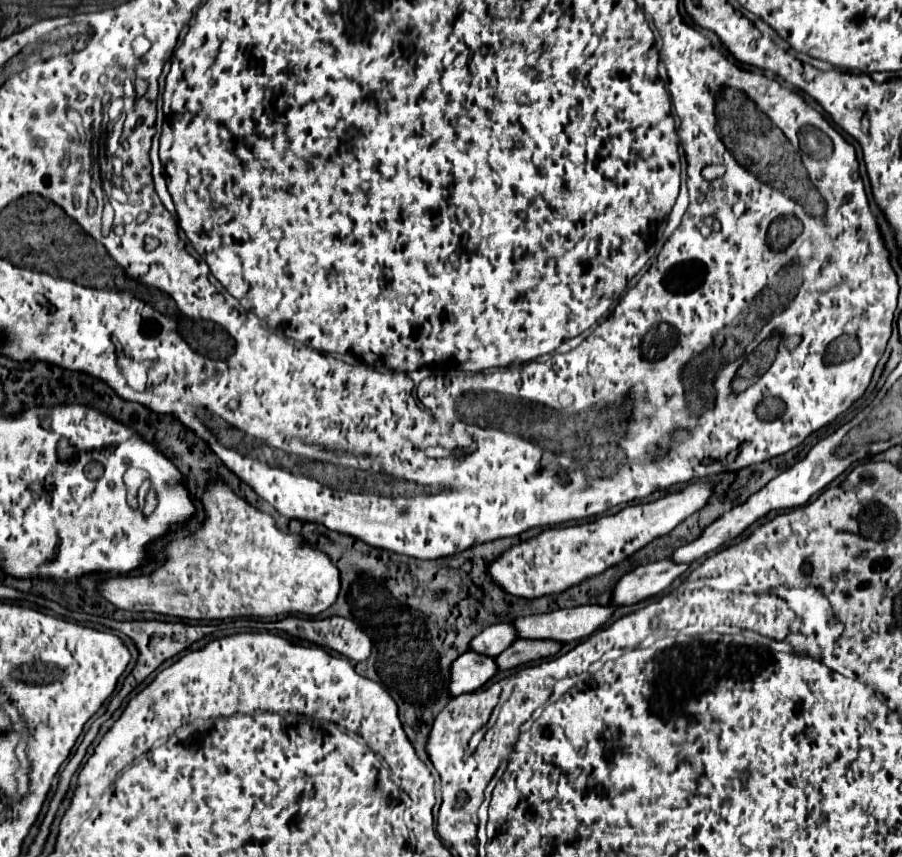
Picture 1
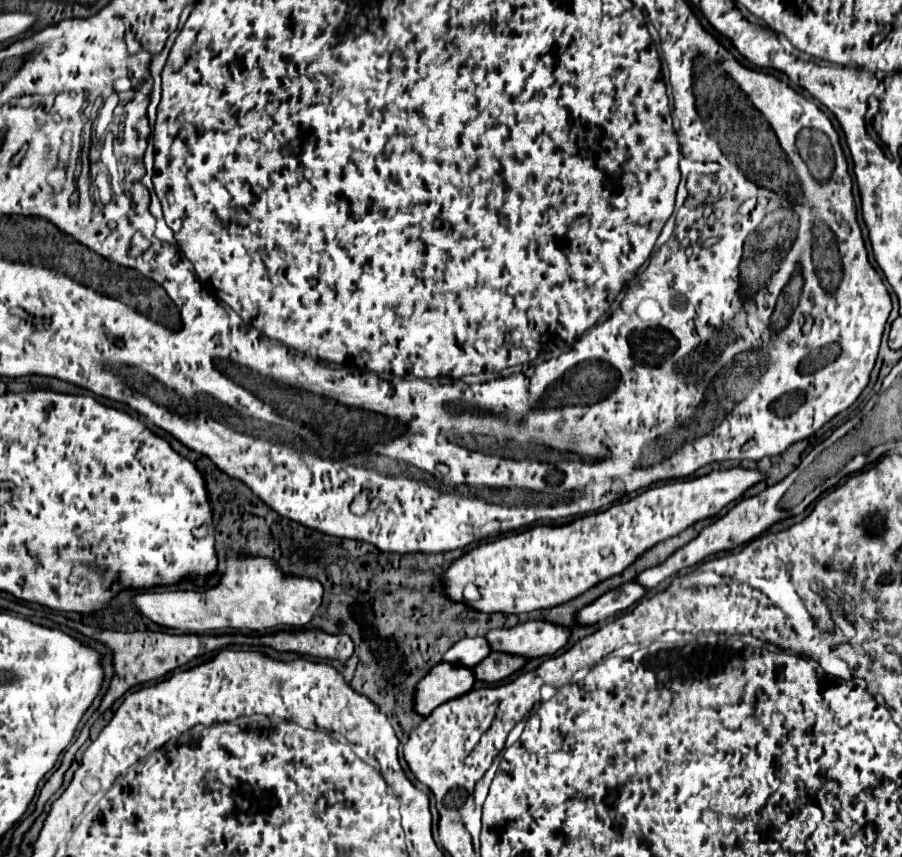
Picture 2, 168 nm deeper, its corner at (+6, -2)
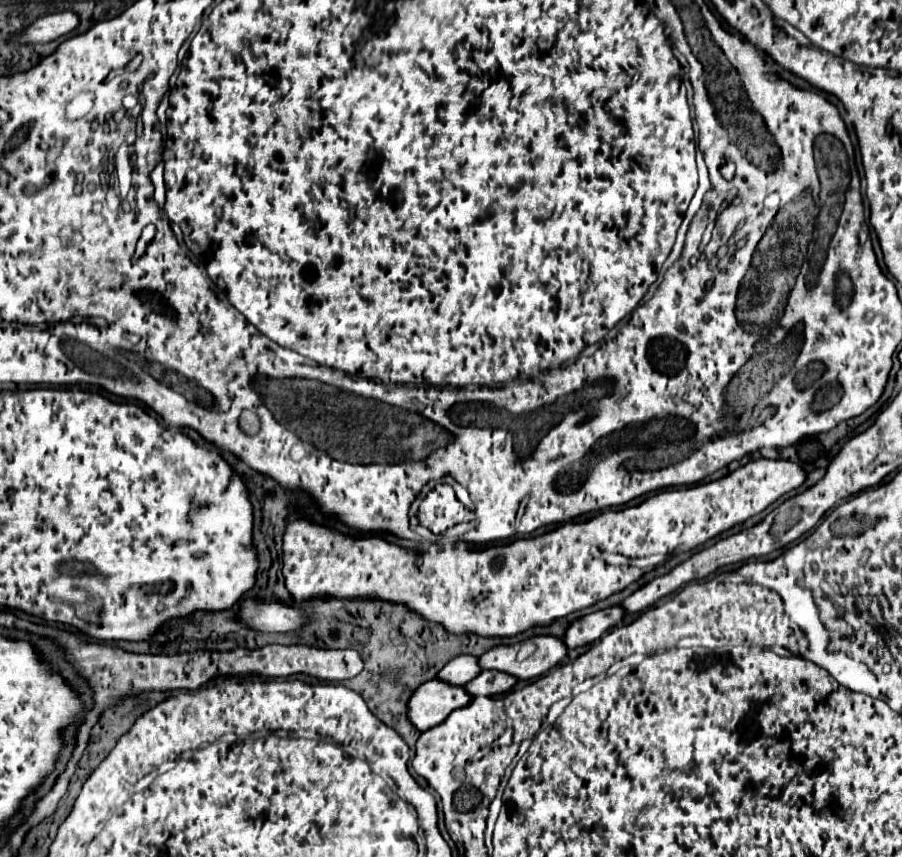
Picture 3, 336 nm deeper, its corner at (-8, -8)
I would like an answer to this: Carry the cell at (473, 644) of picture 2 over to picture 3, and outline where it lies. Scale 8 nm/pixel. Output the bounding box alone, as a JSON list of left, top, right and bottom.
[438,655,482,685]

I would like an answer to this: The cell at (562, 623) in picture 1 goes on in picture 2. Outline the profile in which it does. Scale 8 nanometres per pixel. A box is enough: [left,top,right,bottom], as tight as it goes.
[486,621,570,657]

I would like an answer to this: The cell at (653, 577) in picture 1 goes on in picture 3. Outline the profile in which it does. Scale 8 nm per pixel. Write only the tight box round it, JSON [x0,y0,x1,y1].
[564,605,624,649]

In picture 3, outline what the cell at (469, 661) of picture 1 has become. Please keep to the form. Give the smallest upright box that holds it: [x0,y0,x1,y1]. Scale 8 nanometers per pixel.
[406,679,472,733]

